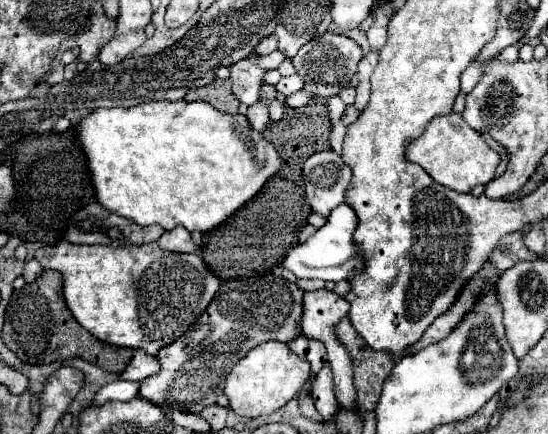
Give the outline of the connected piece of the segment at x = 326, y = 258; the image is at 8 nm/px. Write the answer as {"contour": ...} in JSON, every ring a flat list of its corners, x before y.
{"contour":[[347,204,337,206,335,210,331,210,325,226,321,226,309,240,295,246,287,254,287,258,283,260,283,266,287,270,291,270,297,278,319,278,323,282,327,282,327,280,339,282,339,280,349,278,351,274,355,274,363,268,363,262,359,258,359,250,353,244,355,228,357,228,355,212]]}

